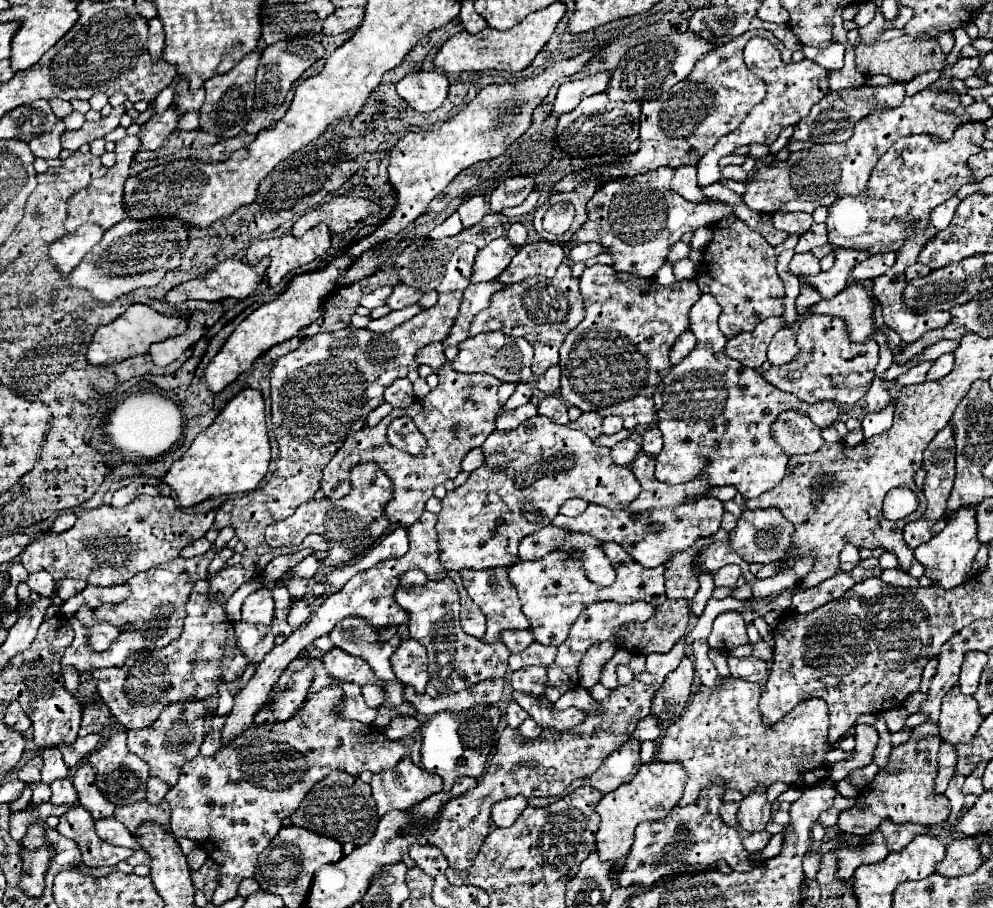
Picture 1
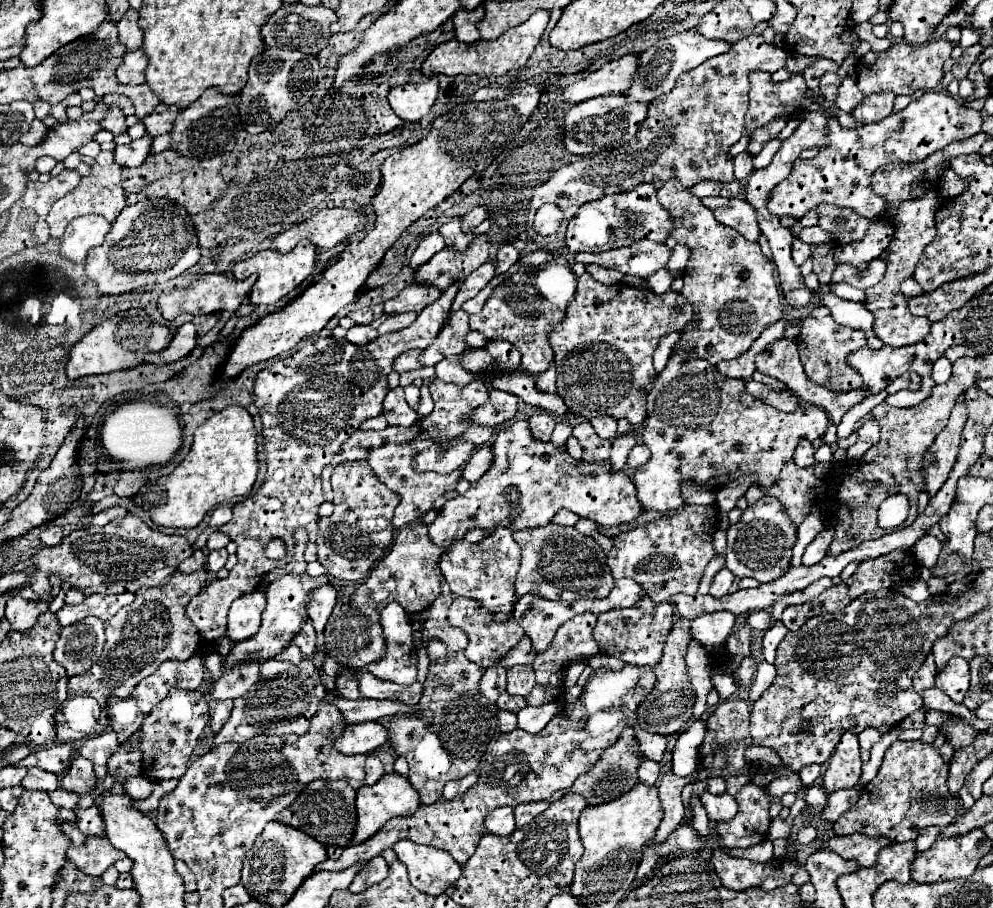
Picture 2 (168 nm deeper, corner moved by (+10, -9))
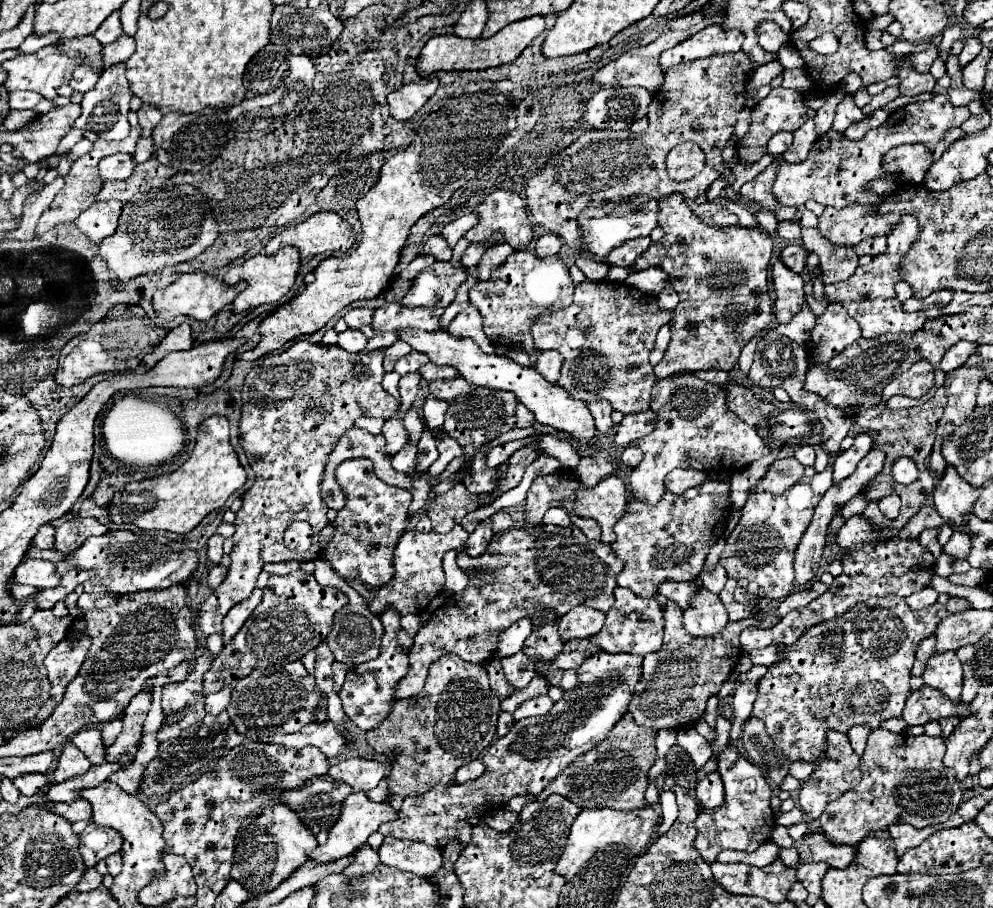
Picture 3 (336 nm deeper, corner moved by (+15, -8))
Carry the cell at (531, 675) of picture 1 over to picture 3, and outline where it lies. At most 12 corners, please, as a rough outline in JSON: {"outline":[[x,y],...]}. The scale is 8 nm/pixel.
{"outline":[[524,653],[504,657],[506,681],[524,689],[536,675],[532,659]]}

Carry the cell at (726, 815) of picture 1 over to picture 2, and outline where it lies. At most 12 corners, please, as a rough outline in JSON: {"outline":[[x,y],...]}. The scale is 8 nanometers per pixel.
{"outline":[[727,792],[701,796],[711,822],[737,814],[737,802]]}

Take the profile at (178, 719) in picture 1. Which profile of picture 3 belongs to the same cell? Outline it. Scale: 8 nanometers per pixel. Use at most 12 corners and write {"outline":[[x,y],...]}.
{"outline":[[198,657],[186,681],[162,687],[160,743],[180,737],[206,715],[202,675],[214,657]]}

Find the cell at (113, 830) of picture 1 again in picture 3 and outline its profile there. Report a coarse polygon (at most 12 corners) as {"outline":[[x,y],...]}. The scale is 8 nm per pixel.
{"outline":[[80,797],[74,803],[54,803],[70,823],[92,823],[92,809]]}

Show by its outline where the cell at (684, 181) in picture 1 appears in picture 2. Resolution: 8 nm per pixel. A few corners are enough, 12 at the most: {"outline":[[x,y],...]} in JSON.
{"outline":[[677,180],[657,198],[691,250],[673,352],[713,366],[783,317],[775,265]]}

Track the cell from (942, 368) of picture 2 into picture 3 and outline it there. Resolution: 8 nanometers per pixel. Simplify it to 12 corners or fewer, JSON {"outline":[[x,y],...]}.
{"outline":[[976,343],[952,345],[942,357],[944,373],[962,367],[974,353]]}

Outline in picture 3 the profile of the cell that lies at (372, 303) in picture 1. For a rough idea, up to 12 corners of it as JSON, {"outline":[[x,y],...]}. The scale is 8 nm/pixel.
{"outline":[[350,309],[344,321],[350,329],[372,323],[374,309]]}

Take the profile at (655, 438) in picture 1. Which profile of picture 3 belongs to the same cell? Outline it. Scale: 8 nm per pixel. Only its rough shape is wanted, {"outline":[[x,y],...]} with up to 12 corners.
{"outline":[[636,445],[624,449],[620,459],[628,467],[636,467],[642,451]]}

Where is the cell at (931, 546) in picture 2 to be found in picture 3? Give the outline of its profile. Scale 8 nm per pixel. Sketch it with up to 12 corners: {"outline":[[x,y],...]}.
{"outline":[[928,529],[918,537],[922,547],[934,555],[942,555],[936,529]]}

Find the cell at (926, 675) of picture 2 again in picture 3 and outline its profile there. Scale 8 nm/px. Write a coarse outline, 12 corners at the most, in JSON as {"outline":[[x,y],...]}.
{"outline":[[934,637],[920,643],[912,677],[920,677],[924,663],[934,655]]}

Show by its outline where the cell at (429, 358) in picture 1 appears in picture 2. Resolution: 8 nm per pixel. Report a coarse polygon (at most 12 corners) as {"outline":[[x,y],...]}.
{"outline":[[409,350],[397,356],[393,370],[397,374],[421,368],[421,350]]}

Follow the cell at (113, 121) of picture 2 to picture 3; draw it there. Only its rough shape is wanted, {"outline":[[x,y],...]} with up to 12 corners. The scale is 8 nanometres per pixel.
{"outline":[[126,63],[100,73],[74,127],[100,139],[130,133]]}

